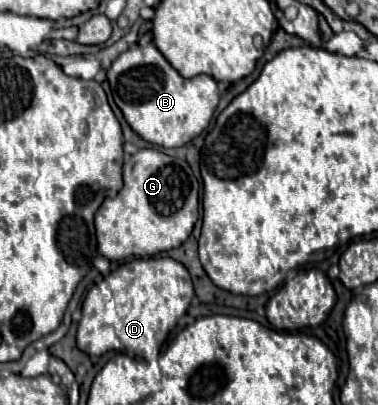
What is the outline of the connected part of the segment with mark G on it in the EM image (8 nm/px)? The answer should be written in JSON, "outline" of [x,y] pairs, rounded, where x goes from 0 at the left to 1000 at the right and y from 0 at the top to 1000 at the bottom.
{"outline":[[[373,368],[325,407],[325,462],[304,491],[283,491],[251,526],[257,610],[288,644],[325,644],[336,635],[399,635],[458,610],[474,610],[511,570],[526,511],[526,452],[495,398],[447,388],[421,368]]]}

